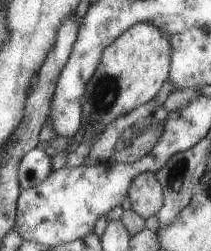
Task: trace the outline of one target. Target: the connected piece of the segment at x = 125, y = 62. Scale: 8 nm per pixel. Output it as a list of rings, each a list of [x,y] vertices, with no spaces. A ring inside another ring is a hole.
[[[139,22],[120,33],[101,52],[95,71],[80,97],[81,128],[99,123],[105,127],[116,117],[149,101],[168,79],[171,46],[160,27]]]

